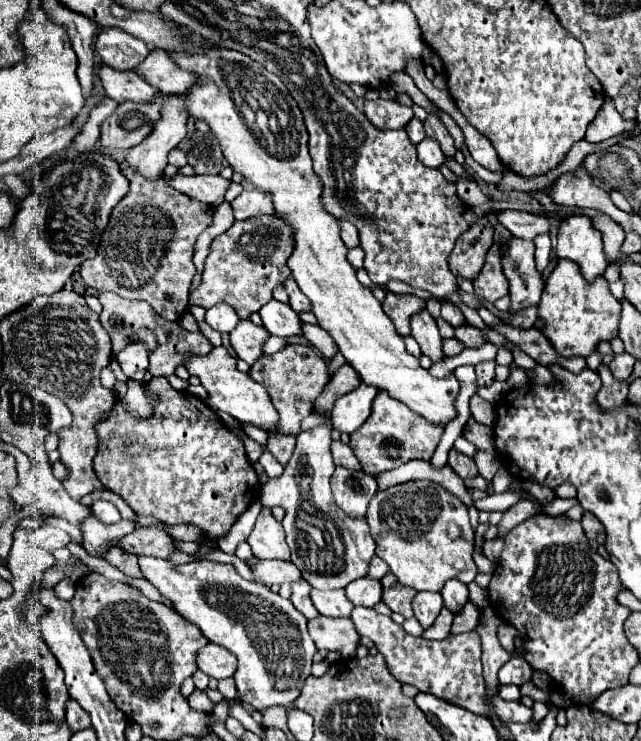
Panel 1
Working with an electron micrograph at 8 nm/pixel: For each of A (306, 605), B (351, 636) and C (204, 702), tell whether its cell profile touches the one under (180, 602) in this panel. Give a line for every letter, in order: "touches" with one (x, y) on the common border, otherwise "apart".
A: touches (298, 609)
B: touches (310, 636)
C: apart

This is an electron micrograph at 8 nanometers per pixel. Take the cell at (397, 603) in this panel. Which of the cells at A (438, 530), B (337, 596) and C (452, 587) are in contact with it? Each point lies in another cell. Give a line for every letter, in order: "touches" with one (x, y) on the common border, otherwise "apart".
A: touches (401, 583)
B: apart
C: apart

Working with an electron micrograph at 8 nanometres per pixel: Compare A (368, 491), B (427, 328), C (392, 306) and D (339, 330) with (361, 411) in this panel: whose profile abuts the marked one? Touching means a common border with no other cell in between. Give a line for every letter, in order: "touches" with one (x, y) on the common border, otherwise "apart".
A: apart
B: apart
C: apart
D: touches (370, 385)

